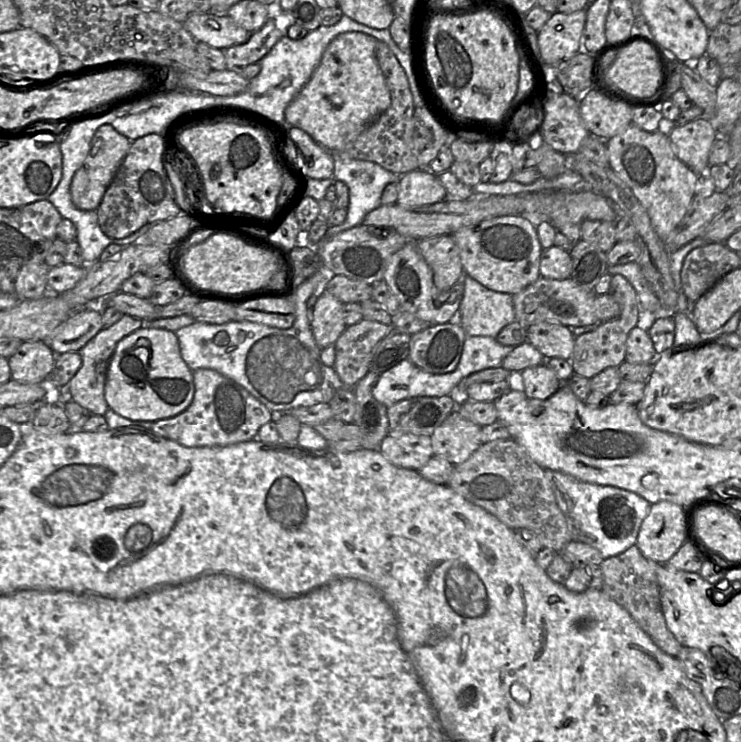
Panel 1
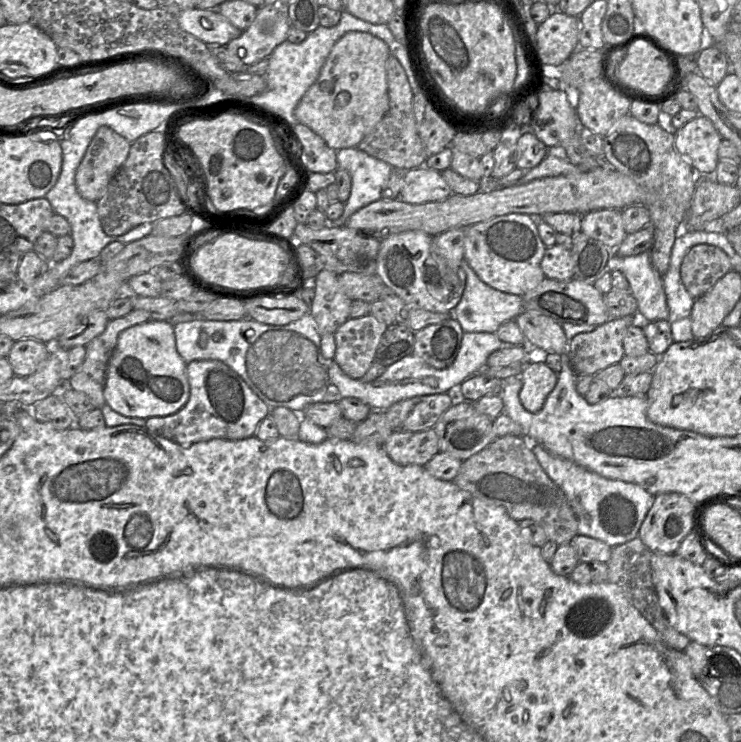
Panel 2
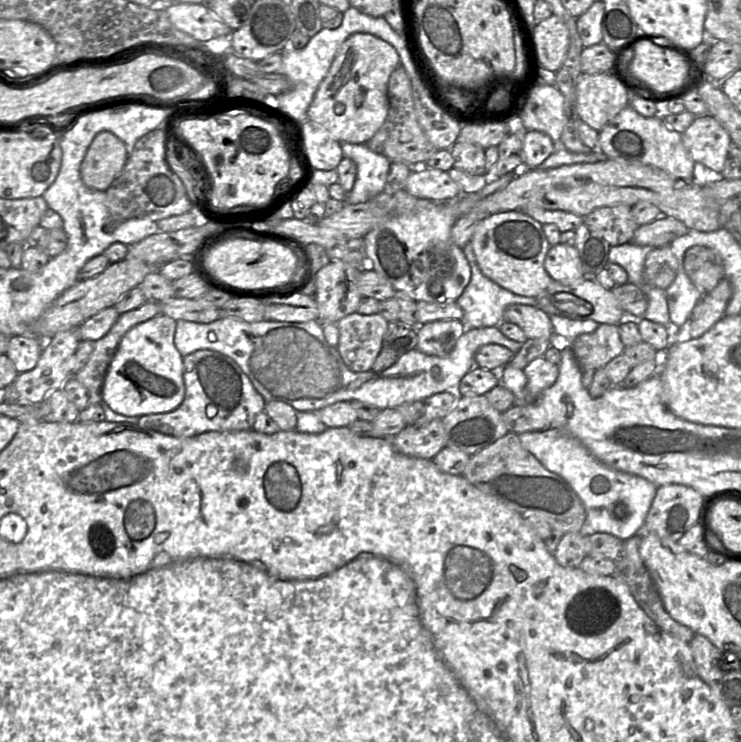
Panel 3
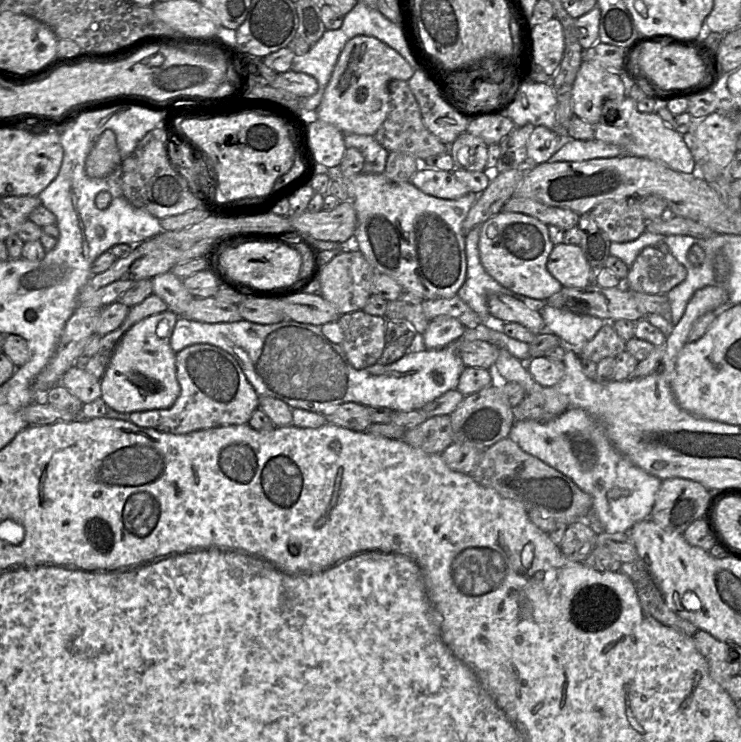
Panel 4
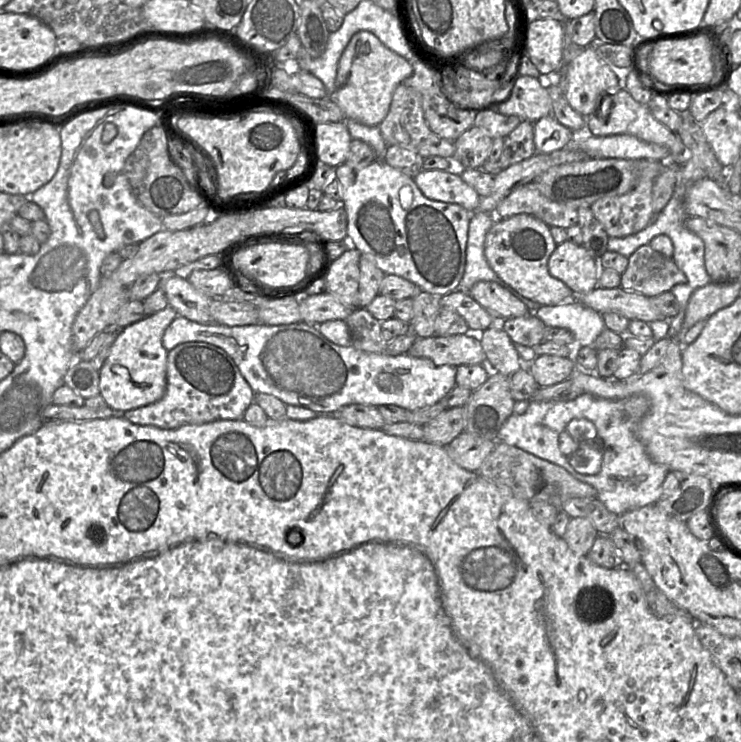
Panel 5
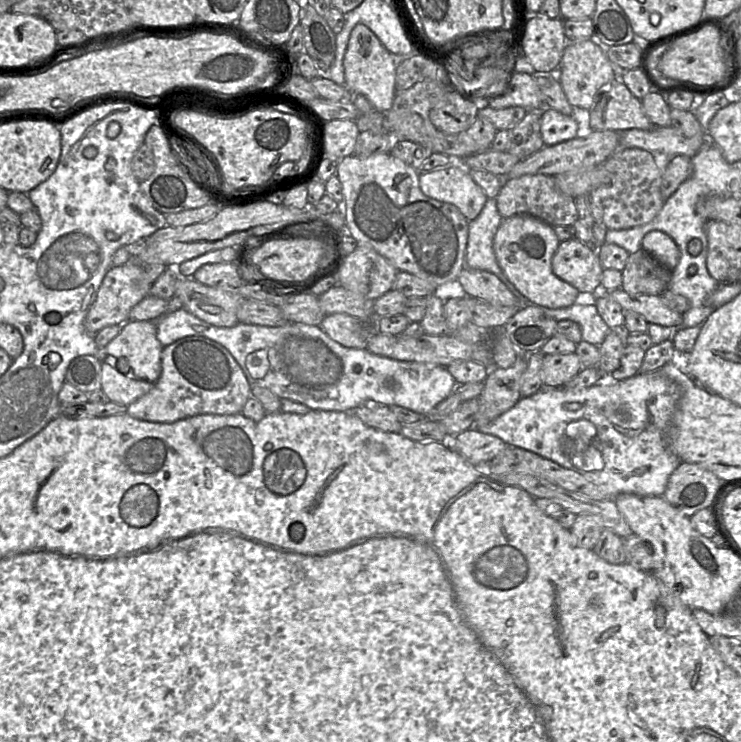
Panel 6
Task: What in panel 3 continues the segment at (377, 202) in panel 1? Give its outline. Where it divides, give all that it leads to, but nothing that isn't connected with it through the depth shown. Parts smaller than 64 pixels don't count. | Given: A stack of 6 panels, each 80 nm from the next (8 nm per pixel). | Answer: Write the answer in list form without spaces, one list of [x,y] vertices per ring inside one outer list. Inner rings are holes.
[[[341,143],[343,156],[352,159],[357,165],[357,176],[346,204],[359,204],[369,201],[382,193],[385,188],[391,161],[367,147],[366,144]]]

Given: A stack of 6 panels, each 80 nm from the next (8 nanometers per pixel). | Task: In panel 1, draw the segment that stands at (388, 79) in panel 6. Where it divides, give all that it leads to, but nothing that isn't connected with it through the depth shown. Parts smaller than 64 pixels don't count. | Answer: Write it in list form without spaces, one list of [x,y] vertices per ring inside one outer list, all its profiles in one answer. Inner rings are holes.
[[[345,32],[325,49],[310,80],[285,109],[286,121],[308,133],[330,152],[342,151],[391,105],[386,80],[376,58],[378,40],[363,32]]]

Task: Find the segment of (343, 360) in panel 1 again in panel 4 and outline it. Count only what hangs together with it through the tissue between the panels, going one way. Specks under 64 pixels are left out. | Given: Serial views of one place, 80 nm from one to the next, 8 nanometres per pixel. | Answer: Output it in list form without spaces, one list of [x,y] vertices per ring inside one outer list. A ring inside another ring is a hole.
[[[363,310],[343,314],[337,320],[343,332],[340,344],[349,363],[356,369],[374,365],[381,357],[385,342],[386,319]]]

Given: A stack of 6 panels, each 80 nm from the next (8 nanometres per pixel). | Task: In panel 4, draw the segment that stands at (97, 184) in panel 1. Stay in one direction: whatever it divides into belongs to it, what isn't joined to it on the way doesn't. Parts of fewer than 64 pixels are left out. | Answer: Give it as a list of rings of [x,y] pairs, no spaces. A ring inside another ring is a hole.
[[[106,129],[86,158],[85,172],[90,178],[103,178],[118,169],[121,161],[116,135],[112,130]]]

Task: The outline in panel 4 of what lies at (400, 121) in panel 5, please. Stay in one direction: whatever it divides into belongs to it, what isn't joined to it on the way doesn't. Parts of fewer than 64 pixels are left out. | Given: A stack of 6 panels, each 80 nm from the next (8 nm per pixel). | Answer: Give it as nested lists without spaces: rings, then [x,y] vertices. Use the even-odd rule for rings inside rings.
[[[393,80],[389,84],[390,112],[375,133],[377,142],[389,152],[402,152],[425,160],[428,157],[449,152],[449,146],[432,134],[425,126],[419,104],[408,85],[408,81]]]

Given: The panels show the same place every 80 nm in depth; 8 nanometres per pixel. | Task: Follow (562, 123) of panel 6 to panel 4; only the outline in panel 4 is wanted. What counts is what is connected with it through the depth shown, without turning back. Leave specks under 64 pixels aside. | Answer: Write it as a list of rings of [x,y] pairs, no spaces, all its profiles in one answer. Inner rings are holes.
[[[535,126],[527,142],[527,157],[531,164],[541,164],[549,159],[562,146],[572,140],[545,126]]]

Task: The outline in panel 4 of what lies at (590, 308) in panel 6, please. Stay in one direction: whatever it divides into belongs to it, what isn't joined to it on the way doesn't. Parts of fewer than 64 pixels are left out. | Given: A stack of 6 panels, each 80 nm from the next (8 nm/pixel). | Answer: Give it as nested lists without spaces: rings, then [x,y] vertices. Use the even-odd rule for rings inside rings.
[[[545,305],[540,310],[545,329],[554,333],[566,347],[581,349],[607,322],[599,317],[578,315]]]

